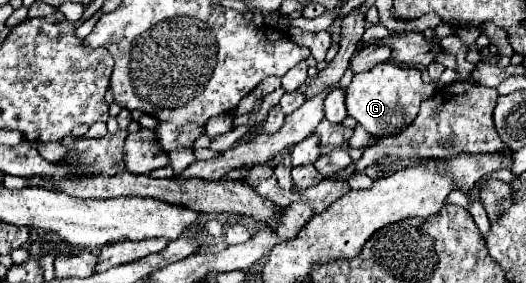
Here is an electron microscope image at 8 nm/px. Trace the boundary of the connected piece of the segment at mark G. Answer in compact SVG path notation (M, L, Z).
M383 62L367 72L353 76L345 92L347 112L373 136L397 134L401 130L395 128L397 124L409 126L415 120L419 112L419 104L427 94L425 88L427 84L421 80L421 72L417 68L403 68L403 66L393 66L391 62Z

